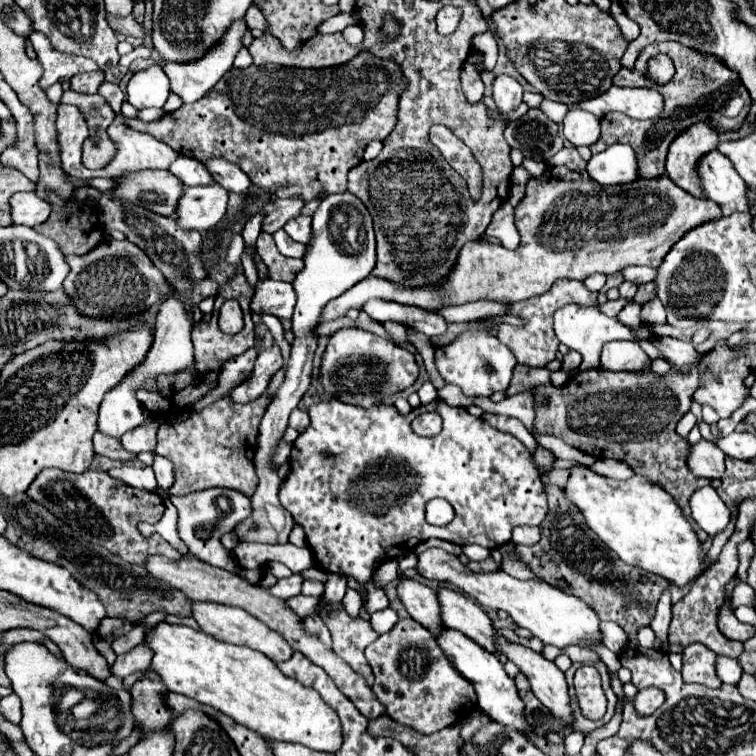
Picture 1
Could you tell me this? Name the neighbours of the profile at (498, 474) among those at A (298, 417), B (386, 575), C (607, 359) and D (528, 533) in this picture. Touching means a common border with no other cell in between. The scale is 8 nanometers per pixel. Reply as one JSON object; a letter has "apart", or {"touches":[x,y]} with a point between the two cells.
{"A":{"touches":[308,424]},"B":{"touches":[381,563]},"C":"apart","D":{"touches":[521,525]}}

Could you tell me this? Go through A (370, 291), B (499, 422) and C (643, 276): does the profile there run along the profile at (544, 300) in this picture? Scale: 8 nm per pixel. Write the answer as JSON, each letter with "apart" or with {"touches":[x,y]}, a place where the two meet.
{"A":{"touches":[549,289]},"B":"apart","C":"apart"}

